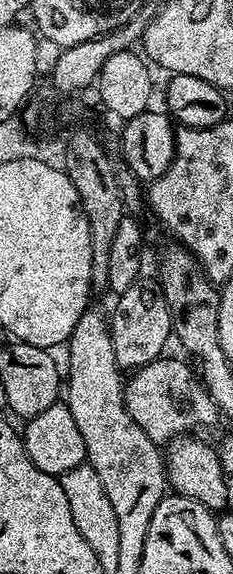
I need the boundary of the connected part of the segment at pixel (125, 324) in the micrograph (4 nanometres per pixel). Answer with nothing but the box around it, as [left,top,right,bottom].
[108,278,172,370]

